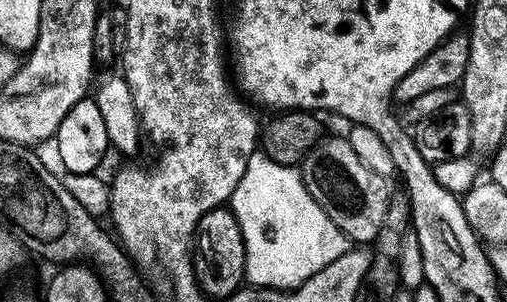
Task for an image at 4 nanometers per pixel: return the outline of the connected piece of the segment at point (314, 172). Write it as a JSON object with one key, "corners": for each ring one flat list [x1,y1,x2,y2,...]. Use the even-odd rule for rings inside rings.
{"corners":[[322,137,317,146,307,152,299,169,303,184,307,192,311,192,315,204,319,204,323,212,327,212,327,216,345,233,350,243,369,244,376,239,383,224,383,216,387,216,391,182,390,179,371,172,371,168,367,168,367,164,363,164,359,156,355,156,348,137]]}

